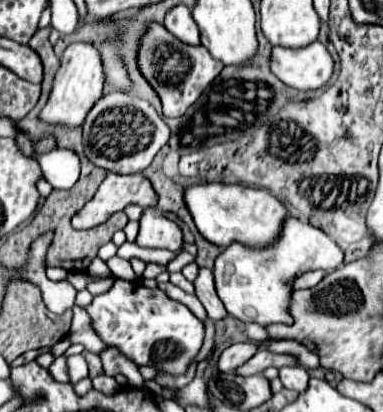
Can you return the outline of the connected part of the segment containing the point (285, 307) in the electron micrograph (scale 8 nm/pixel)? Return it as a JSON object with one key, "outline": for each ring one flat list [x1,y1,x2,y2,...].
{"outline":[[285,217,279,237,265,249,247,249,239,241,231,243,215,259,215,287,227,313,243,323,257,323,261,327,273,323,291,325,291,281,307,271,325,269,335,271,343,265,343,251,321,229,297,217]]}

